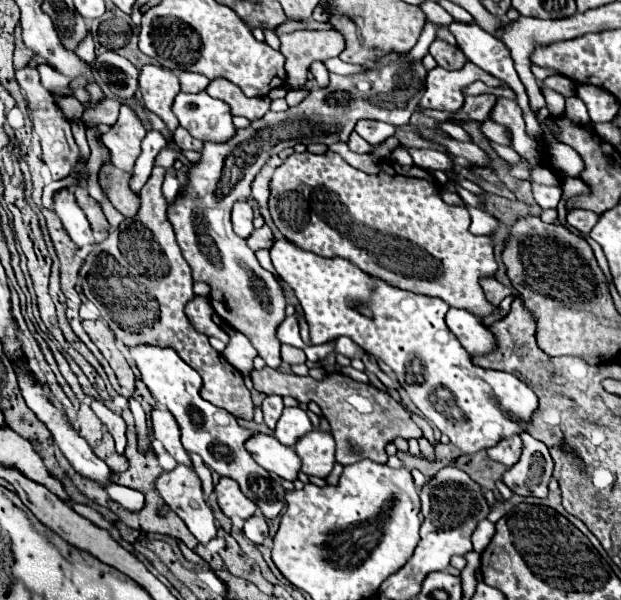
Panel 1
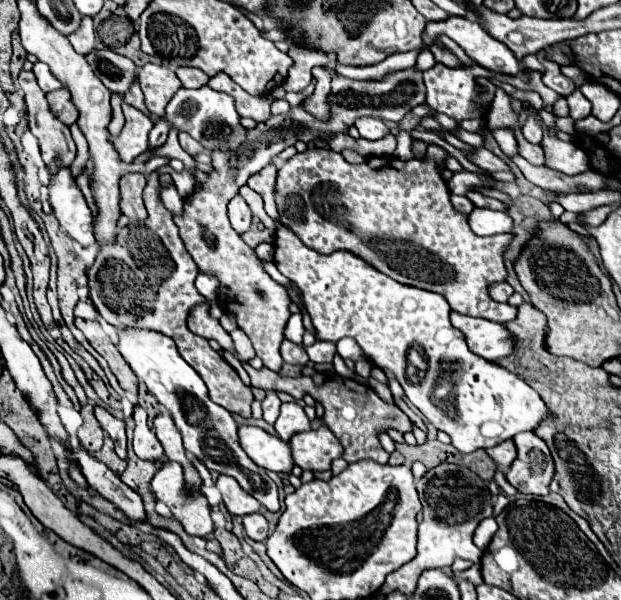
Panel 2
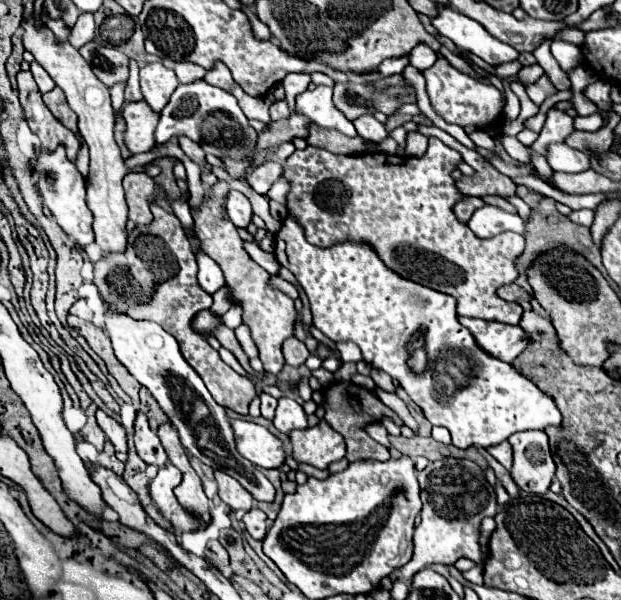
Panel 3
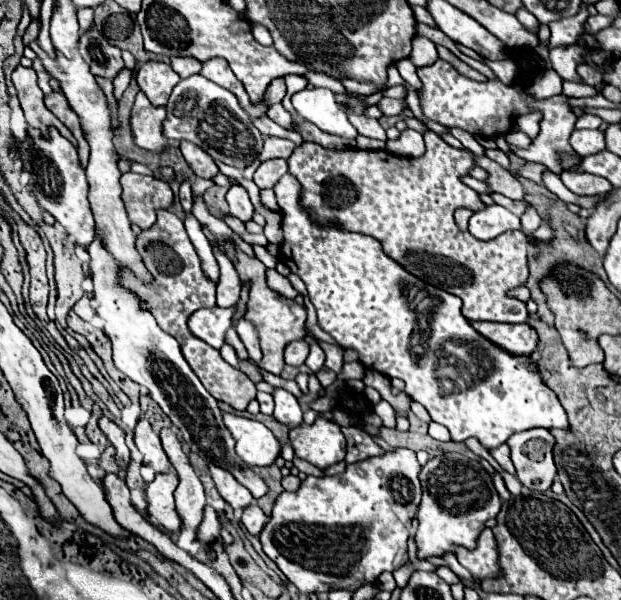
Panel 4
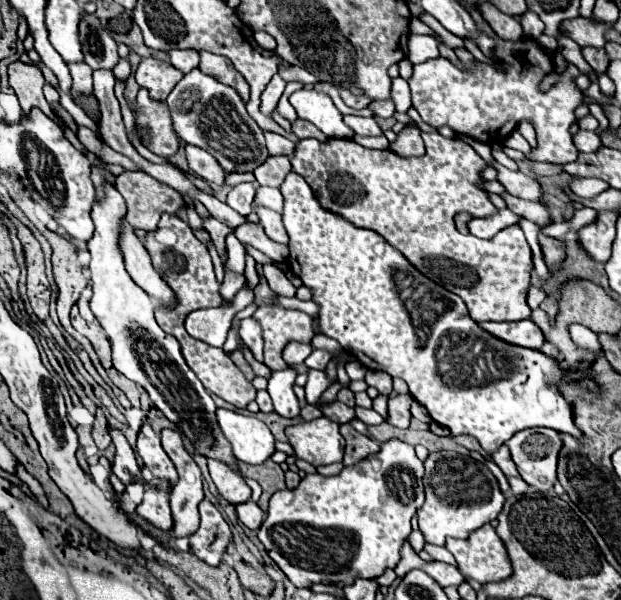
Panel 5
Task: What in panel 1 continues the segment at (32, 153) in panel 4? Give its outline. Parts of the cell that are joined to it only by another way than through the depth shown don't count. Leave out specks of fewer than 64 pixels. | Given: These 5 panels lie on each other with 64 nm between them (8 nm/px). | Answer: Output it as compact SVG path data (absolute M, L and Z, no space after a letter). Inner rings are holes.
M66 188L58 192L56 202L54 202L54 210L60 216L64 230L68 232L68 236L74 240L76 246L90 246L94 244L92 238L92 230L90 224L82 212L82 208L76 204L76 198L72 192L68 192Z

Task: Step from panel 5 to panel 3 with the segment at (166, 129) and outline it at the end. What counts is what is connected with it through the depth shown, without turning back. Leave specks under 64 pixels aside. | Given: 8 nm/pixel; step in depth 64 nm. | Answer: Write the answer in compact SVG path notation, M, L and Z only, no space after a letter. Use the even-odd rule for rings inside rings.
M130 102L124 106L124 144L130 154L148 152L154 148L154 128L158 124L158 114L150 110L150 106L142 102Z

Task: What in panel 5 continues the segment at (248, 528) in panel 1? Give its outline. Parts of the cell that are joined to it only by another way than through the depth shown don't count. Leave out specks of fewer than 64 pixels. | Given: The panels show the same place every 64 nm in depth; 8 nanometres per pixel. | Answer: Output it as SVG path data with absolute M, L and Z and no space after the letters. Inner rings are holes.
M252 500L244 502L244 504L238 504L236 512L238 512L238 518L244 522L244 526L248 526L250 530L258 530L262 526L262 522L264 522L264 512Z

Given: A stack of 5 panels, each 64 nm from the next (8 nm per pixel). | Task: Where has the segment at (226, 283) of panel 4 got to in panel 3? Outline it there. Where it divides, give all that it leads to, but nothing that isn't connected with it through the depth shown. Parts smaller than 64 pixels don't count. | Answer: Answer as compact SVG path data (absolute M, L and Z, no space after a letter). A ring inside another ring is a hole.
M222 286L212 298L214 298L214 304L210 306L210 312L212 312L212 314L222 316L224 312L230 310L230 306L232 306L232 298L230 298L230 288L228 288L228 286Z

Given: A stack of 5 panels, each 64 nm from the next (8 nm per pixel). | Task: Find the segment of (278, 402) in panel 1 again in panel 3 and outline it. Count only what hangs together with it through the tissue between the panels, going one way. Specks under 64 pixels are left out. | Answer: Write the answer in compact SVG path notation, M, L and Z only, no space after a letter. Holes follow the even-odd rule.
M260 394L260 400L262 400L262 416L268 420L274 420L274 410L278 406L278 400L272 398L270 394Z

